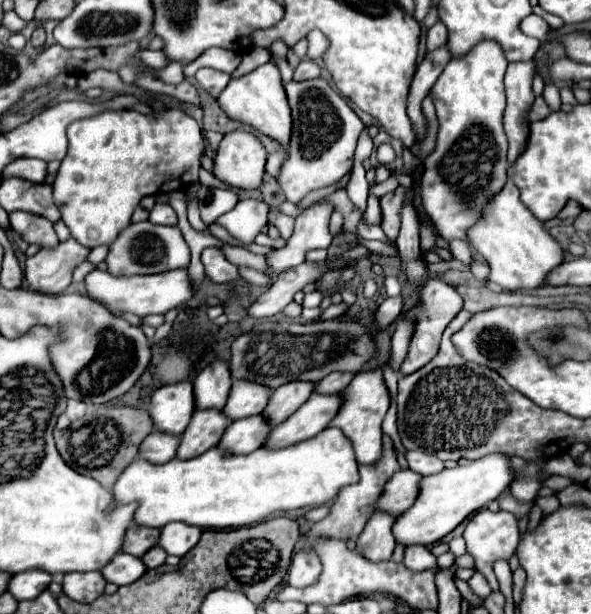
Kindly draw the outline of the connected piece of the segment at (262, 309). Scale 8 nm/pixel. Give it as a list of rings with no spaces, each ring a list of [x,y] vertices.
[[[304,261],[300,267],[292,267],[284,273],[280,273],[274,279],[272,287],[250,305],[248,317],[252,317],[252,319],[274,317],[292,301],[296,291],[300,291],[306,283],[320,279],[320,275],[322,275],[320,263],[308,263],[308,261]]]

